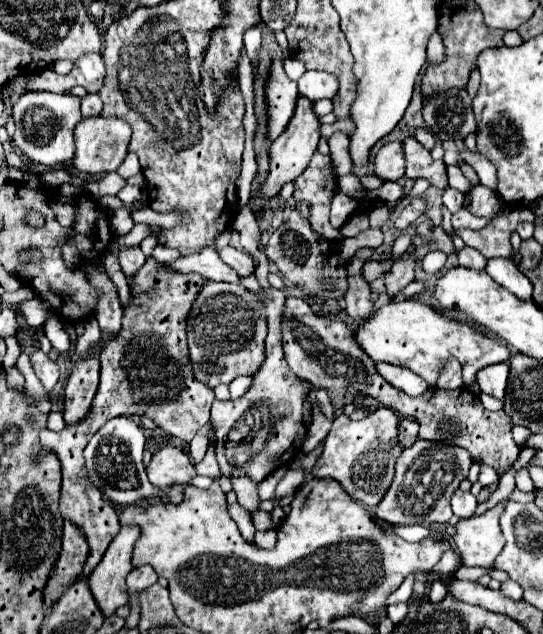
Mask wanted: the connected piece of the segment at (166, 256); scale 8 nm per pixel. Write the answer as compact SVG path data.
M157 244L157 248L153 250L153 258L157 258L157 260L161 260L163 264L169 264L169 262L173 262L175 258L179 260L179 250L177 248L167 248L167 246L161 246L161 244Z

